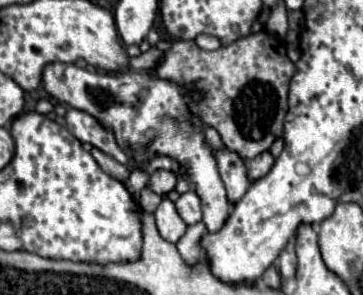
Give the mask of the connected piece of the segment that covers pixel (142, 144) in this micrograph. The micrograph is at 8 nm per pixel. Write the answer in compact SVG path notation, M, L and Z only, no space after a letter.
M49 64L43 70L45 90L61 104L91 114L105 130L115 134L117 144L139 164L147 164L155 154L169 156L187 170L187 176L195 184L195 192L201 198L203 222L209 232L223 226L229 216L229 198L219 176L213 150L205 142L203 124L191 114L191 102L199 102L205 92L195 86L163 80L153 72L87 72L75 64Z

